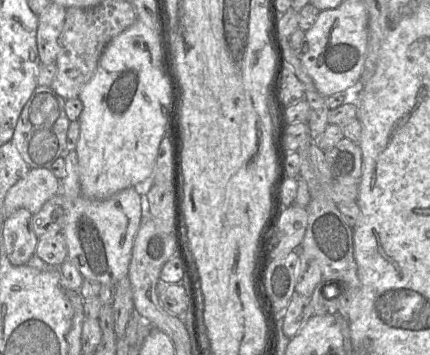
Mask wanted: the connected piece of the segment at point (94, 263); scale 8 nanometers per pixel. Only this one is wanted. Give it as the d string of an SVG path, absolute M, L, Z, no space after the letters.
M66 148L63 159L65 177L61 180L61 193L66 215L63 235L68 248L68 260L76 266L84 279L100 284L117 284L128 275L134 239L143 218L143 194L139 187L130 187L105 199L88 198L81 191L76 151L68 151Z

